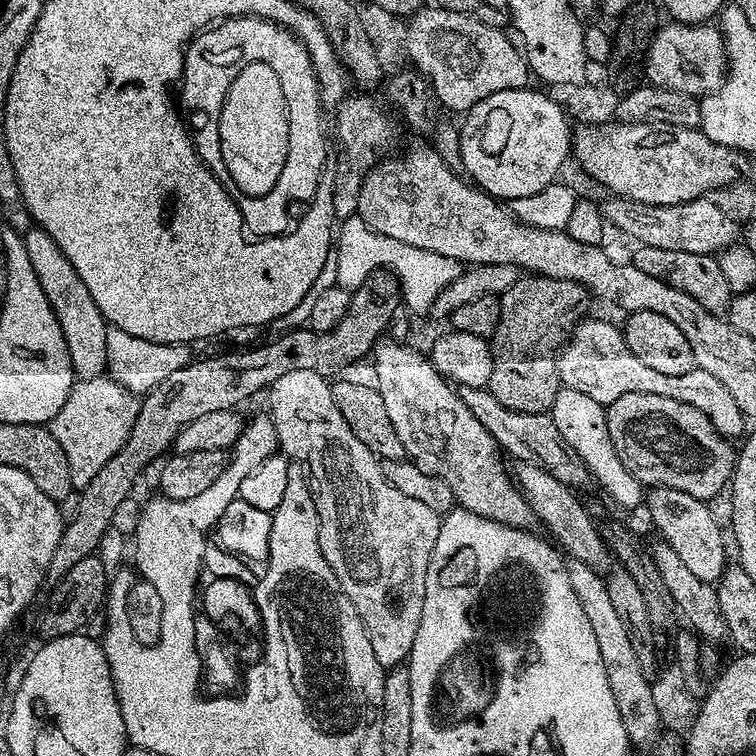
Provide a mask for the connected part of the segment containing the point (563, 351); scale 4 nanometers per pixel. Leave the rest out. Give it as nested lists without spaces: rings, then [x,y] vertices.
[[[581,320],[560,349],[556,365],[563,387],[578,390],[599,404],[613,404],[622,398],[622,394],[662,394],[662,398],[674,398],[706,414],[720,436],[733,438],[745,435],[746,417],[743,410],[738,402],[734,402],[730,390],[726,390],[726,386],[714,378],[714,374],[706,374],[706,370],[697,367],[677,376],[653,370],[634,355],[630,346],[626,346],[623,331],[617,325],[615,328],[608,320]]]

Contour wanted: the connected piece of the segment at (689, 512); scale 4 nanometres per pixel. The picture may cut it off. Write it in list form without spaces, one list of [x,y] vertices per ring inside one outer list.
[[[652,486],[646,492],[646,506],[648,504],[648,516],[652,519],[654,527],[660,531],[659,539],[663,543],[670,545],[674,550],[674,554],[678,554],[678,558],[682,558],[682,563],[688,567],[696,577],[702,578],[702,582],[712,584],[719,580],[726,567],[726,559],[724,560],[724,536],[726,540],[726,532],[720,529],[720,524],[716,521],[716,516],[711,512],[709,505],[703,500],[694,498],[690,494],[682,494],[682,490],[674,490],[673,488],[665,488],[663,486]]]

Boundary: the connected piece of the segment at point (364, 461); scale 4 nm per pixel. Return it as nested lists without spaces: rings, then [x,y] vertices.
[[[294,370],[291,374],[279,376],[272,383],[272,387],[267,389],[267,396],[268,408],[272,411],[270,416],[271,427],[274,428],[280,424],[280,430],[274,434],[275,439],[278,440],[281,436],[284,436],[284,440],[278,444],[279,451],[282,453],[284,449],[288,448],[287,452],[283,454],[285,457],[290,452],[296,452],[296,458],[298,456],[300,458],[295,463],[304,468],[308,467],[306,479],[308,489],[312,492],[312,501],[316,511],[318,546],[322,546],[322,554],[326,558],[330,570],[334,570],[334,574],[338,578],[346,598],[350,598],[358,618],[362,618],[362,626],[370,638],[370,646],[374,650],[374,658],[378,658],[378,662],[385,670],[401,667],[411,657],[412,647],[414,646],[414,634],[418,634],[418,622],[422,618],[422,602],[426,594],[426,570],[430,562],[430,554],[434,550],[434,542],[438,542],[438,530],[440,529],[440,521],[442,519],[441,513],[430,510],[430,506],[424,505],[423,502],[417,502],[415,498],[409,498],[407,494],[402,494],[402,490],[394,490],[392,483],[382,474],[380,469],[381,461],[365,444],[358,442],[354,430],[350,430],[350,426],[346,426],[346,418],[342,418],[342,414],[332,397],[332,384],[325,377],[314,374],[314,370]]]

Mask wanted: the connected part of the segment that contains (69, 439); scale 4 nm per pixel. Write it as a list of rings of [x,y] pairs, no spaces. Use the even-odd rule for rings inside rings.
[[[110,376],[77,379],[73,383],[65,405],[48,427],[66,456],[71,486],[75,491],[85,489],[106,462],[125,445],[139,409],[139,397]]]

